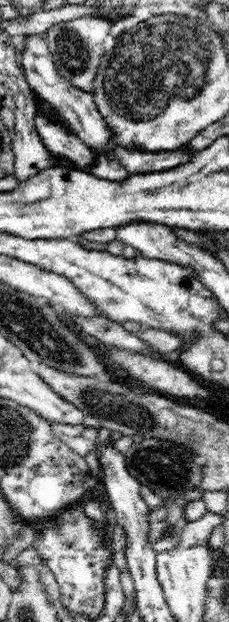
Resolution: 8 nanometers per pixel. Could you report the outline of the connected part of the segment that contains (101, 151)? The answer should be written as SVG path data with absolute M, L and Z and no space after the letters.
M24 35L24 46L21 48L22 58L20 59L23 77L31 86L36 99L44 101L52 106L54 111L58 111L62 123L72 132L76 133L85 143L86 146L94 147L98 151L96 158L97 165L91 170L87 170L97 178L105 180L118 180L124 182L130 178L130 173L124 169L124 166L118 165L116 160L113 160L114 148L111 134L109 134L108 125L101 118L100 112L97 110L93 94L84 92L75 86L69 85L63 77L56 65L54 58L48 49L48 45L41 35Z

